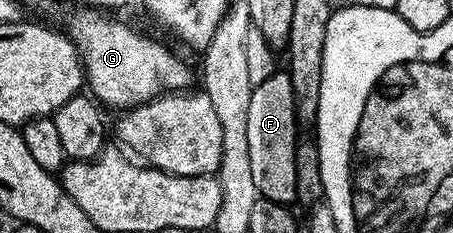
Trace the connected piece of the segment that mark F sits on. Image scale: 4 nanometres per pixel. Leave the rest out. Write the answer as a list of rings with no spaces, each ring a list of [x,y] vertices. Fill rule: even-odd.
[[[277,72],[253,87],[249,107],[250,170],[254,184],[261,197],[274,200],[275,203],[289,205],[296,199],[296,177],[294,156],[296,155],[296,105],[293,102],[293,88],[286,72]]]

